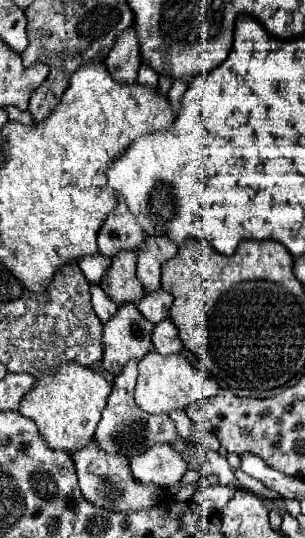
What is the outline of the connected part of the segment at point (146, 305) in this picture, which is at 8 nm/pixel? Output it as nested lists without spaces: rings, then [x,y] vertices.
[[[162,289],[154,291],[154,293],[148,293],[140,303],[138,303],[138,311],[150,321],[150,323],[160,323],[168,317],[168,311],[172,307],[172,301],[174,297]]]

